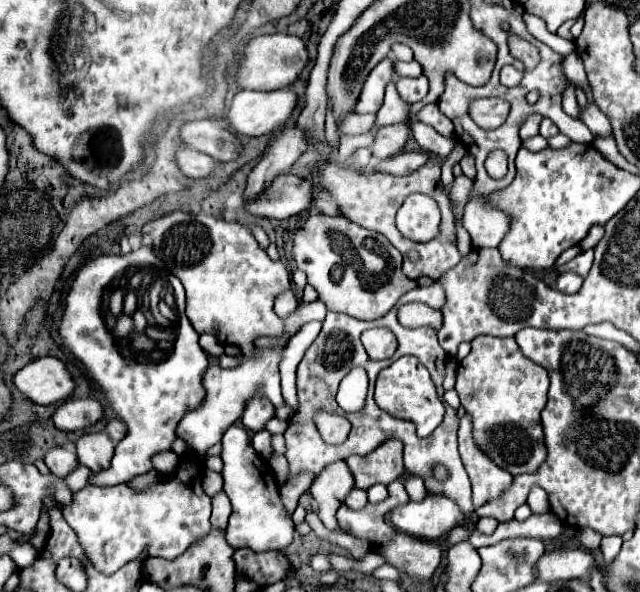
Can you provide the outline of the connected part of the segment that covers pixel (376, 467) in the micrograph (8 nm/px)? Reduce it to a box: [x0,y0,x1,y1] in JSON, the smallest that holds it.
[348,437,402,489]

